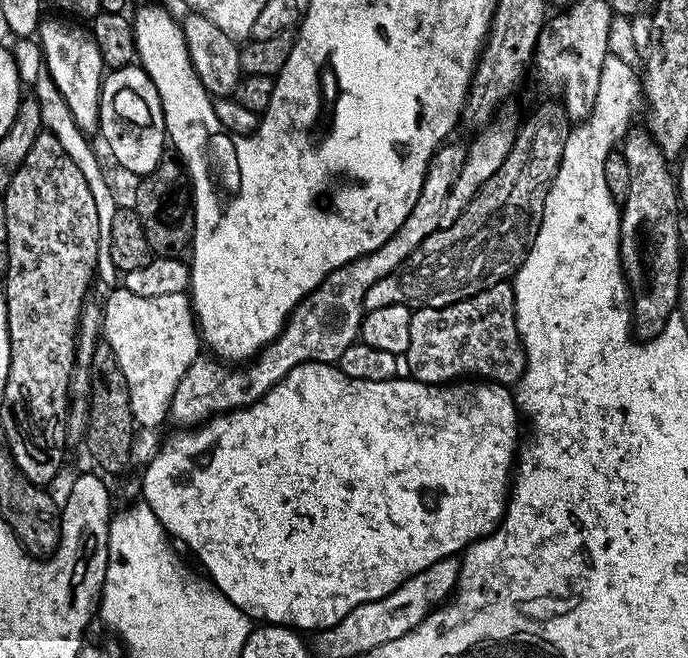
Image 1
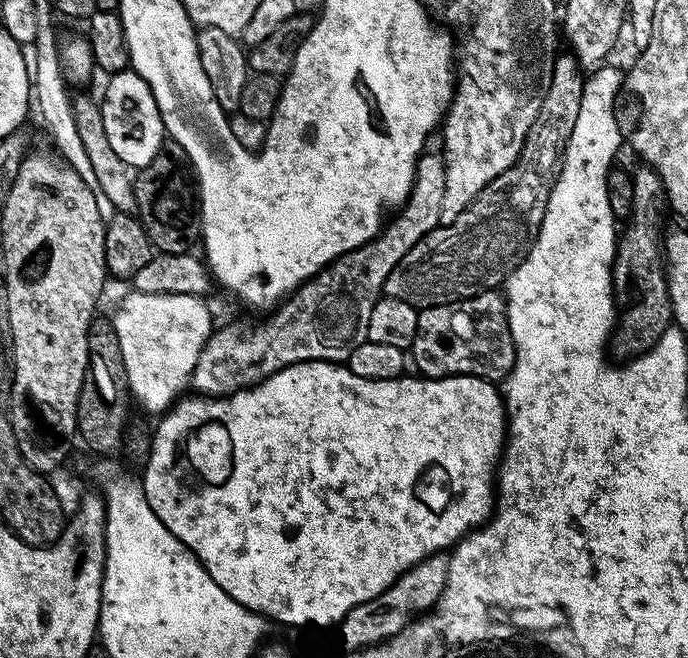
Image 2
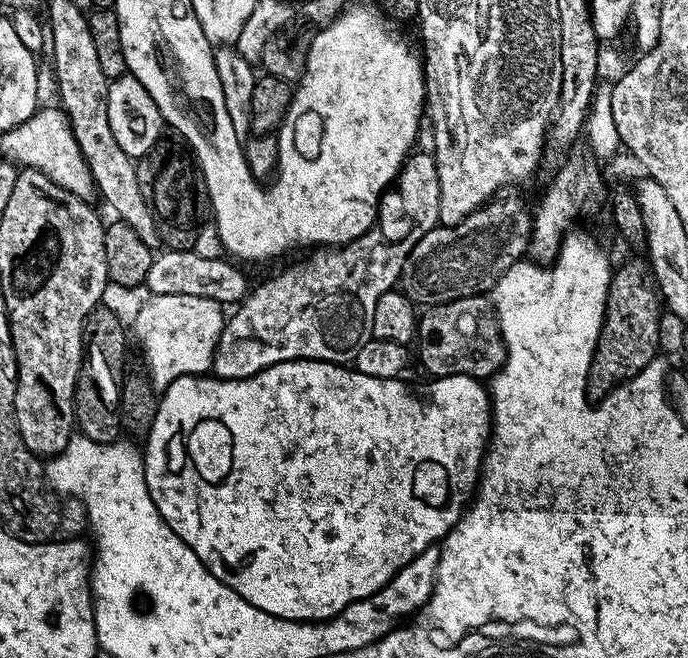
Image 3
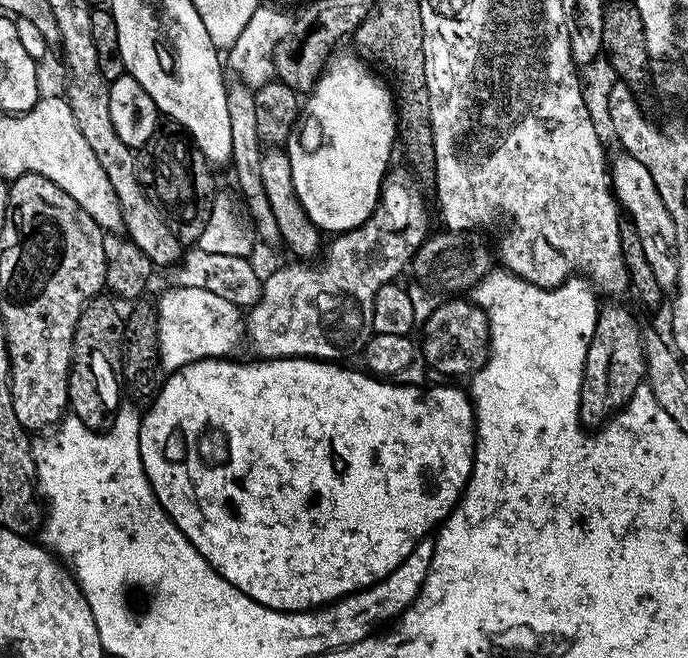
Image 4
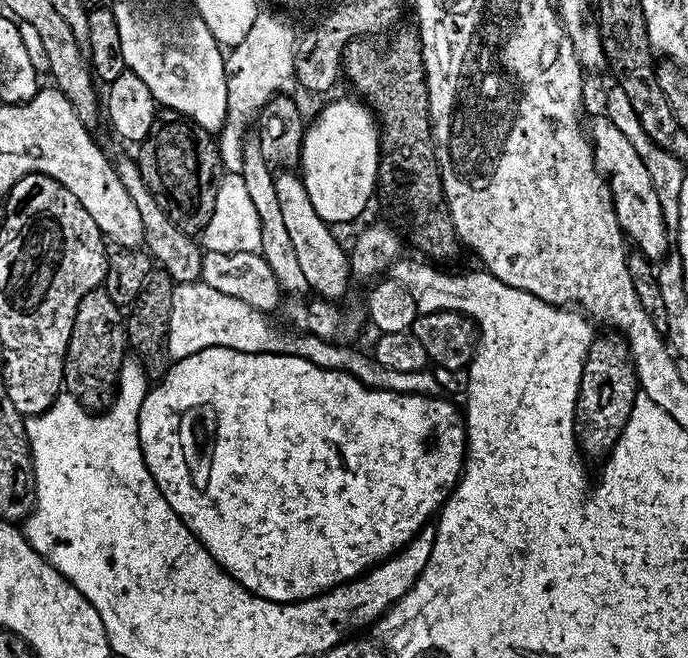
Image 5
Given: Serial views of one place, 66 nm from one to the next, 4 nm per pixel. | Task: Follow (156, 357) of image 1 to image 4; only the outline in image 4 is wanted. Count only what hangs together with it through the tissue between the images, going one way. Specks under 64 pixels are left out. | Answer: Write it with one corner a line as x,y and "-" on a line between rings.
175,286
169,289
158,303
156,313
161,369
175,370
190,362
215,360
235,353
232,351
236,343
242,340
246,332
246,320
240,306
209,290

